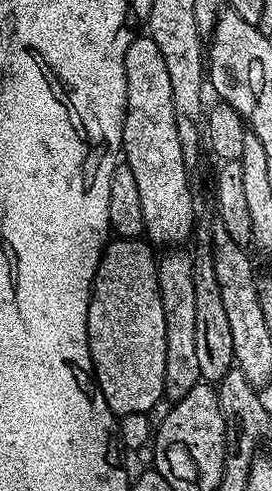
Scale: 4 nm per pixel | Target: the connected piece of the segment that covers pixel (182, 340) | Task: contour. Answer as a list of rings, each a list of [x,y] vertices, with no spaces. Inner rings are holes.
[[[172,249],[159,256],[156,264],[162,313],[166,313],[166,377],[164,385],[173,400],[181,399],[196,383],[201,382],[197,352],[197,311],[194,302],[194,273],[191,254]]]

